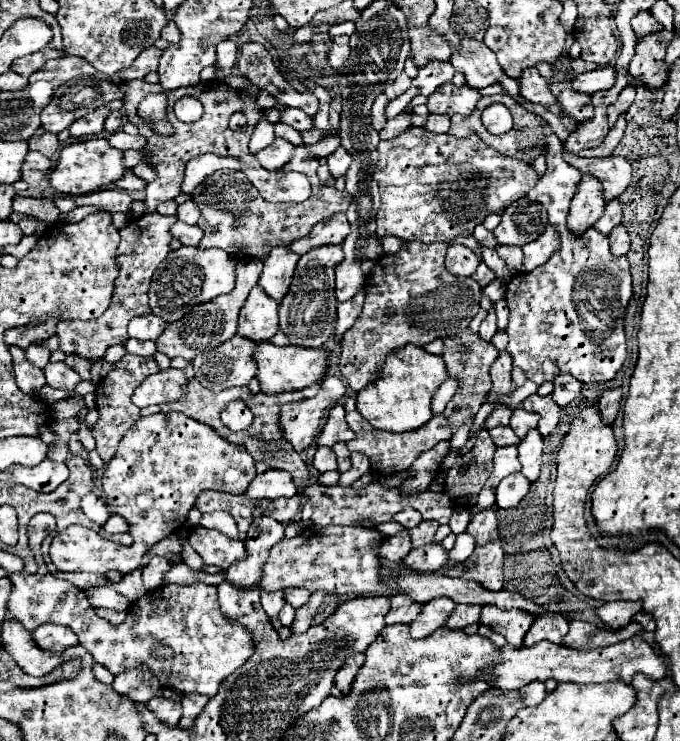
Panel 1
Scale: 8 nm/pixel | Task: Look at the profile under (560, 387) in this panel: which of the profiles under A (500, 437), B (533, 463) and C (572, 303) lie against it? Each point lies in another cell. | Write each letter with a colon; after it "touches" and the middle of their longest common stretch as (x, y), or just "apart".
A: apart
B: apart
C: touches (570, 374)

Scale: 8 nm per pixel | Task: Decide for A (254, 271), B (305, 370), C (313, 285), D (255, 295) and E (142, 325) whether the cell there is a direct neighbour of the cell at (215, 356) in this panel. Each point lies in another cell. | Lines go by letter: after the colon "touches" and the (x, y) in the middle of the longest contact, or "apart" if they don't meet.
A: touches (214, 347)
B: touches (255, 360)
C: apart
D: touches (247, 338)
E: apart

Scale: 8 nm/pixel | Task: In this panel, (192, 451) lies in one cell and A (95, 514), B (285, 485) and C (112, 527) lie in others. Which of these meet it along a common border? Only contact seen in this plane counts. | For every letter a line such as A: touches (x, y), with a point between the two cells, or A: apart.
A: touches (108, 505)
B: touches (249, 483)
C: touches (122, 518)

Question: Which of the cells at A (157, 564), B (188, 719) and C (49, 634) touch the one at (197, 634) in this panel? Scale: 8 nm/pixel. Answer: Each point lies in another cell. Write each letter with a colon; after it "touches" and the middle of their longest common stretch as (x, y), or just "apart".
A: touches (155, 589)
B: touches (198, 694)
C: touches (61, 625)

